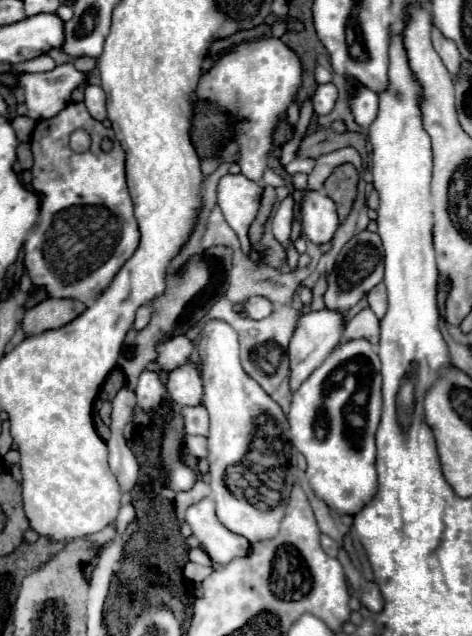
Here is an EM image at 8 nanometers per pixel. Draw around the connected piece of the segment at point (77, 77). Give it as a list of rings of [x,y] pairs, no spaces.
[[[72,62],[42,74],[22,74],[18,82],[26,92],[28,116],[34,120],[56,116],[70,104],[72,90],[86,84],[90,76],[92,72],[82,72]]]

